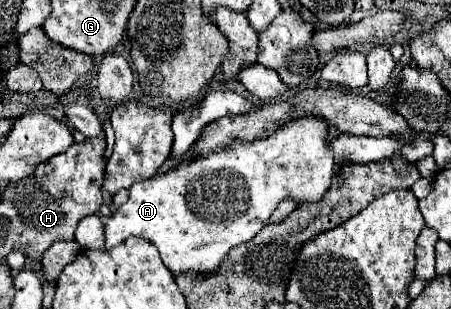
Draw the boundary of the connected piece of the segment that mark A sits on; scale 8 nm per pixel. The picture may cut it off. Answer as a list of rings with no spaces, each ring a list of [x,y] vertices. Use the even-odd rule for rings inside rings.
[[[312,115],[298,117],[288,121],[288,125],[280,127],[278,131],[274,131],[264,139],[252,143],[232,141],[224,149],[216,149],[208,155],[188,159],[188,163],[178,161],[166,173],[134,183],[128,189],[130,193],[128,201],[106,219],[104,249],[112,249],[120,241],[134,235],[154,243],[160,251],[164,265],[172,273],[214,271],[234,245],[246,243],[268,223],[268,217],[282,199],[290,197],[292,201],[302,205],[302,203],[316,203],[324,197],[324,193],[332,185],[334,167],[336,167],[330,149],[328,129],[330,129],[328,123],[320,117],[312,117]]]

